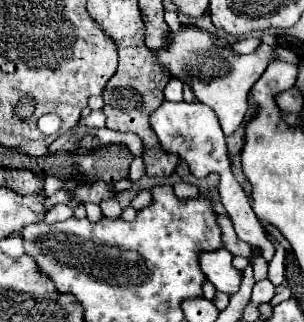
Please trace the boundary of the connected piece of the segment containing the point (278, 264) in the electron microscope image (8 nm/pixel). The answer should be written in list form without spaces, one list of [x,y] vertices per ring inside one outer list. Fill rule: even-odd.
[[[272,241],[276,245],[276,255],[270,261],[270,269],[268,269],[268,279],[272,281],[272,285],[280,285],[284,281],[284,247],[278,245],[276,241]]]

